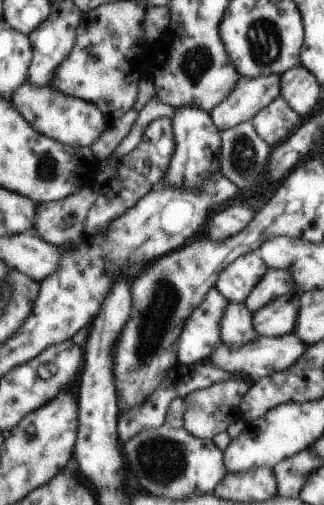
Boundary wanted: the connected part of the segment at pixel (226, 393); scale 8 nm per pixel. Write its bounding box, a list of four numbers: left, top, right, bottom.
[183,374,254,439]

